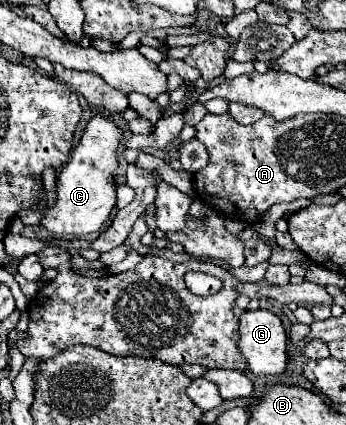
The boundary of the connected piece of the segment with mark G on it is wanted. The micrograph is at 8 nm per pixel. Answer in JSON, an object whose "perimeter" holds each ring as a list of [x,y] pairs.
{"perimeter":[[[266,309],[244,311],[238,319],[238,333],[238,351],[254,375],[280,375],[286,369],[286,331],[274,313]]]}

